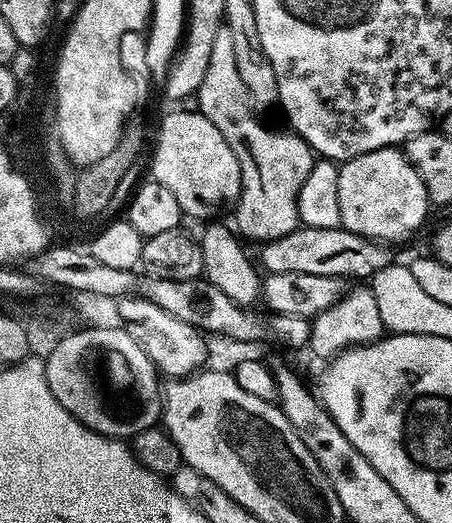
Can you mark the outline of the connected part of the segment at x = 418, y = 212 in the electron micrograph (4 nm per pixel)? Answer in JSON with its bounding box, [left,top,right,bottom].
[338,146,430,242]

